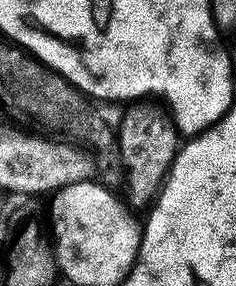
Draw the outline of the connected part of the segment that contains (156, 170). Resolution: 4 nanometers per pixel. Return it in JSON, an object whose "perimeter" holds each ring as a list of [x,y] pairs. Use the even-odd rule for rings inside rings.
{"perimeter":[[[132,105],[127,108],[124,120],[118,126],[120,165],[122,168],[122,192],[129,208],[147,208],[157,198],[158,192],[168,178],[168,170],[176,160],[176,152],[182,146],[181,136],[172,121],[154,111],[148,105]]]}

